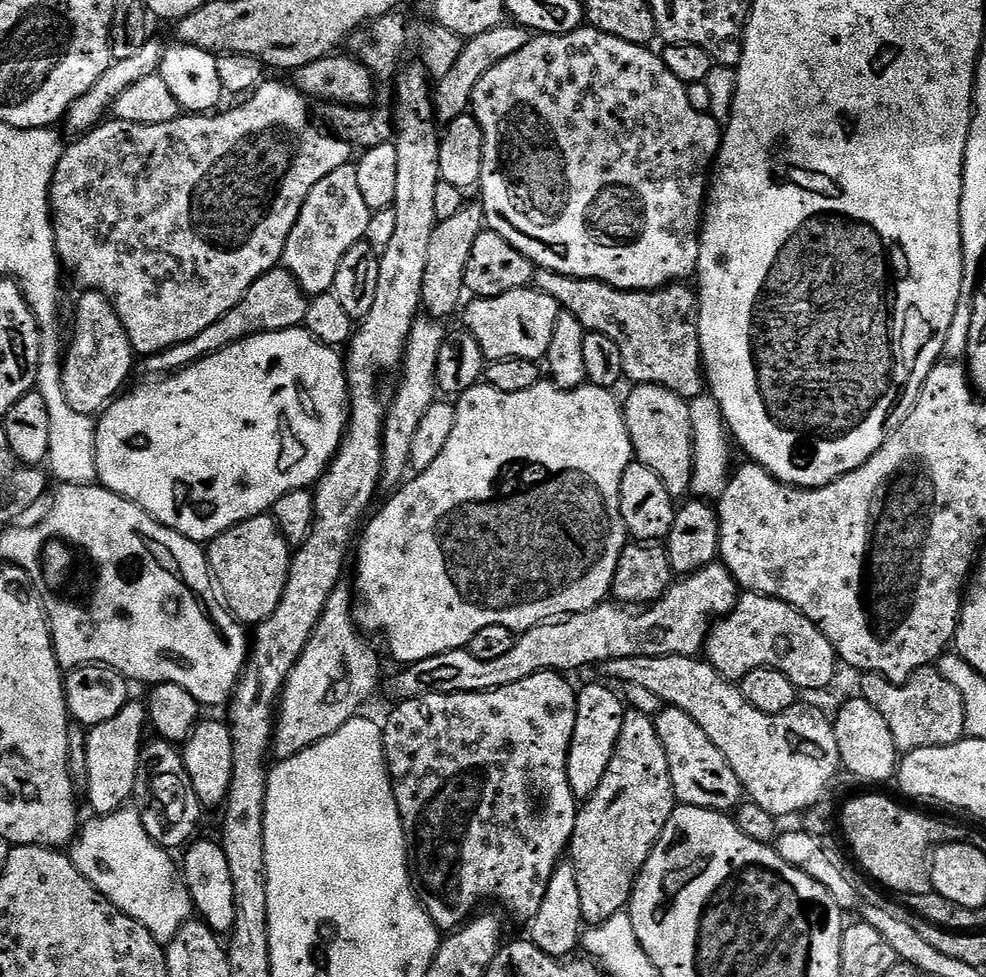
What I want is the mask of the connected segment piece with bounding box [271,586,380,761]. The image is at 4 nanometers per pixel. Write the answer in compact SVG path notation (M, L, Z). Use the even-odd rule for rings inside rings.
M337 586L280 694L271 747L277 761L289 760L322 738L330 738L375 694L380 684L380 656L363 638L354 619L353 589Z

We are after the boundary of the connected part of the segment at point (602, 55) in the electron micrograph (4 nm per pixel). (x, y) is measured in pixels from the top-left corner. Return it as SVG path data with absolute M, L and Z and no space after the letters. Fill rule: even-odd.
M581 26L561 36L533 35L528 44L518 50L518 54L510 54L510 58L498 62L498 66L482 74L482 82L478 82L472 95L470 112L478 126L482 126L484 135L478 193L484 206L486 228L506 238L506 242L531 260L537 269L549 268L558 274L576 276L579 280L601 280L628 292L651 292L653 288L663 288L666 284L687 281L687 276L695 273L700 257L700 225L706 207L710 173L716 155L720 153L722 124L707 111L699 112L692 105L689 89L681 80L674 78L674 74L670 74L663 55L656 53L655 56L652 50L651 47L622 42L622 38Z

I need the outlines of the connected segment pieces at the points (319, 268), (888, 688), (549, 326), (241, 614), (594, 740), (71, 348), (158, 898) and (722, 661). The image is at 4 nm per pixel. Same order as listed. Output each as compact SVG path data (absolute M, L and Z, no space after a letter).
M349 162L338 166L310 190L294 230L286 238L283 267L302 286L309 297L321 296L323 292L332 291L334 274L338 274L338 262L346 258L346 250L361 243L366 234L372 212L362 198L362 189L358 187L358 170L355 163Z
M939 667L919 668L904 684L890 682L877 672L865 672L859 679L859 695L866 702L870 702L870 706L874 706L874 710L878 710L878 714L882 714L882 718L886 720L886 726L890 726L890 734L894 734L897 753L903 754L934 746L950 746L965 739L962 694L958 694L958 690L954 690L954 686L950 686L950 682L946 682L946 678L942 678Z
M529 286L494 298L472 298L467 304L463 327L478 342L485 361L522 358L540 362L547 357L550 338L554 338L554 322L562 311L554 298Z
M270 514L236 524L207 545L208 571L229 612L245 626L262 623L282 602L293 549L286 542L278 522Z
M588 684L576 694L576 721L574 722L574 738L568 751L568 781L570 790L578 798L587 798L598 790L602 778L606 774L606 766L610 766L610 758L614 758L614 750L618 746L618 738L622 734L622 722L626 715L626 704L607 688L609 685Z
M87 290L79 293L80 301L76 304L76 329L72 332L72 341L67 341L66 351L62 356L64 373L62 374L62 386L66 394L66 402L70 402L70 407L78 410L78 414L95 417L103 413L104 409L121 395L124 383L128 380L128 375L132 372L132 360L134 353L132 343L114 310L114 306L100 292L90 292Z
M125 806L101 815L79 829L71 845L74 866L122 914L134 918L161 946L174 935L172 924L172 860L169 849L160 847L146 834L135 807Z
M744 592L740 599L737 600L734 610L728 613L727 616L719 617L719 619L713 623L712 627L708 629L708 638L704 641L702 652L708 663L712 664L714 666L714 670L718 670L718 674L723 676L725 680L739 682L746 674L750 674L750 670L773 668L782 674L786 674L786 678L790 678L790 682L794 682L794 686L797 690L804 691L805 688L808 692L820 692L823 688L830 687L832 679L836 676L836 664L838 665L838 657L836 655L836 651L834 650L834 646L820 632L820 627L818 627L818 625L814 622L810 622L810 618L803 616L797 608L790 606L786 601L775 600L773 596L760 596L756 592Z

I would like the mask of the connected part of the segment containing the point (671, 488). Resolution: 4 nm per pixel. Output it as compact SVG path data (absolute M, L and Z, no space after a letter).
M637 384L628 397L623 397L622 407L626 430L630 434L632 455L642 466L654 470L666 486L666 494L673 498L689 495L694 470L692 427L688 401L678 394L653 384Z

